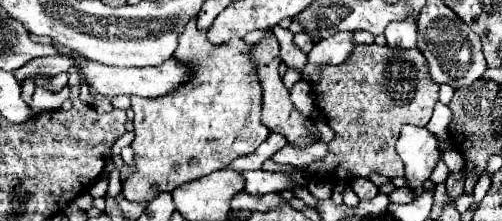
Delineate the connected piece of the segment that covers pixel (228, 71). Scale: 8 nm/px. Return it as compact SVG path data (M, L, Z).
M192 17L184 31L180 33L174 59L184 63L190 69L190 79L176 91L160 99L130 97L134 111L134 167L136 171L122 183L122 195L130 201L150 201L160 191L172 191L186 181L204 177L206 173L224 169L228 163L242 155L250 155L258 145L270 135L270 131L260 121L260 99L262 89L254 71L254 65L248 61L250 45L244 39L230 39L224 45L214 45L208 41L208 31L196 27L196 17Z

